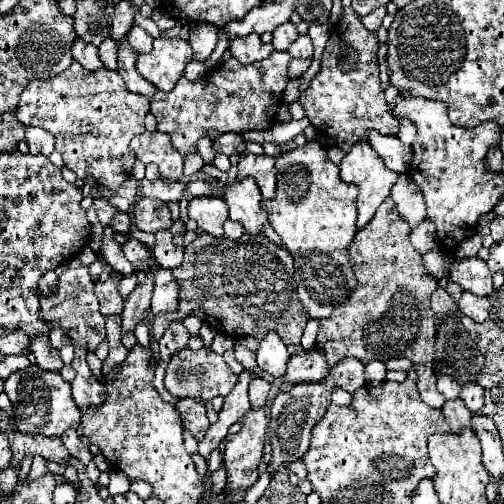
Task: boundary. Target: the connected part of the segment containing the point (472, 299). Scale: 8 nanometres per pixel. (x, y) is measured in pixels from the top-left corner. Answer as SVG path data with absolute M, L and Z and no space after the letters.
M463 292L459 300L459 308L465 316L469 316L475 322L485 322L489 318L489 298L487 296L475 296L471 292Z

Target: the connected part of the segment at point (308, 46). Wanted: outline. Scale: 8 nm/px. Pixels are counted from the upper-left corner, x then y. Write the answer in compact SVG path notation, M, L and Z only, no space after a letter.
M301 34L287 50L293 58L311 58L313 56L313 44L307 34Z

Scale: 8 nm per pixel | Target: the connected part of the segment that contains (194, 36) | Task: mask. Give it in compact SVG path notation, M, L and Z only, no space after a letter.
M191 22L189 44L193 46L197 60L207 60L217 46L217 28L207 22Z

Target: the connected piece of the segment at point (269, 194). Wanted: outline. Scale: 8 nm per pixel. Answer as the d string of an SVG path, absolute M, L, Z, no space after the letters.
M241 154L237 164L237 178L255 178L257 186L261 188L261 194L265 200L271 200L275 196L275 158L271 156L255 156L255 154Z

